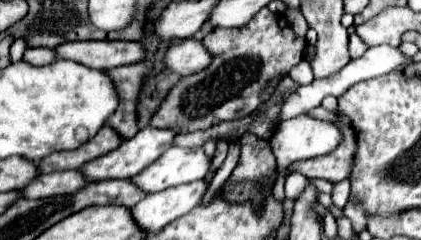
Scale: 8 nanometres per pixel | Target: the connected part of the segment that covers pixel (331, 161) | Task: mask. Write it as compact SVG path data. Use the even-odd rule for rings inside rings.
M319 110L319 114L311 114L313 118L321 118L327 120L331 124L335 124L341 130L341 144L323 156L315 156L309 160L297 160L293 164L289 164L287 174L291 172L301 172L307 178L325 178L329 182L339 182L343 178L347 178L349 168L351 168L351 160L353 160L353 150L357 149L356 136L349 126L345 126L343 122L339 122L339 118L329 112L329 110Z

